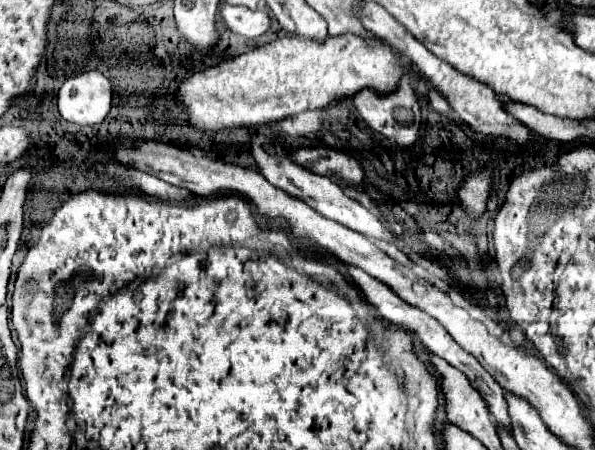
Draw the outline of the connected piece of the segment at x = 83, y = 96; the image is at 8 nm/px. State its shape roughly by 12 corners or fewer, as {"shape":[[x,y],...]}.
{"shape":[[101,72],[69,78],[57,94],[61,116],[101,124],[111,82]]}

